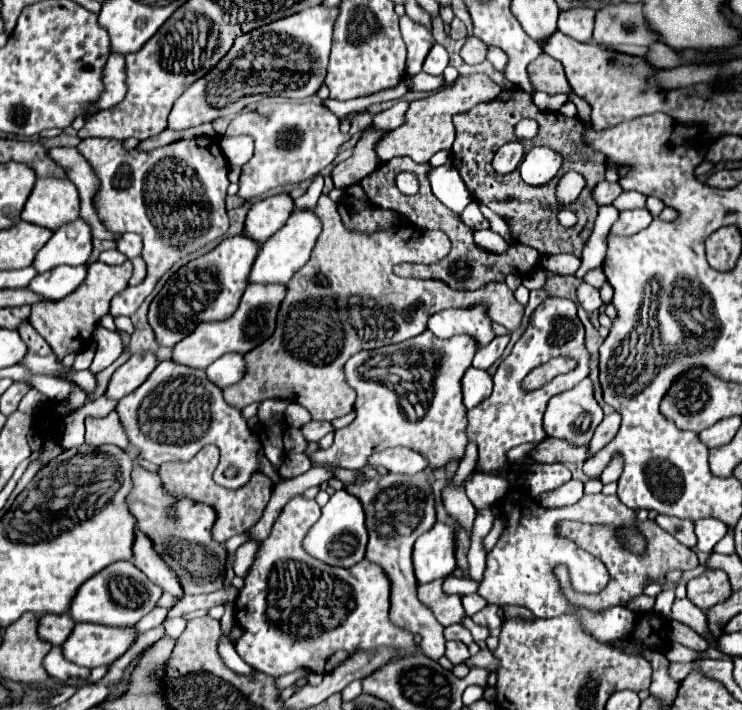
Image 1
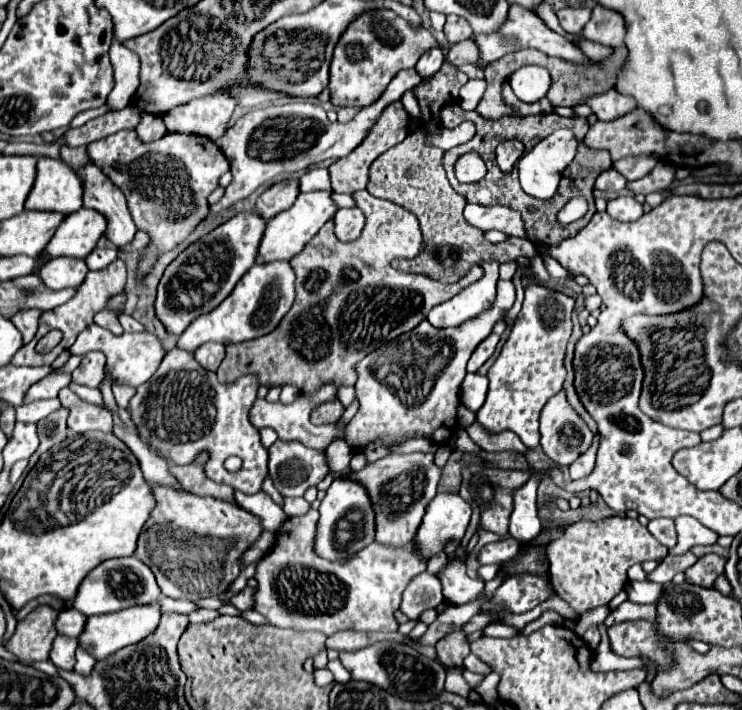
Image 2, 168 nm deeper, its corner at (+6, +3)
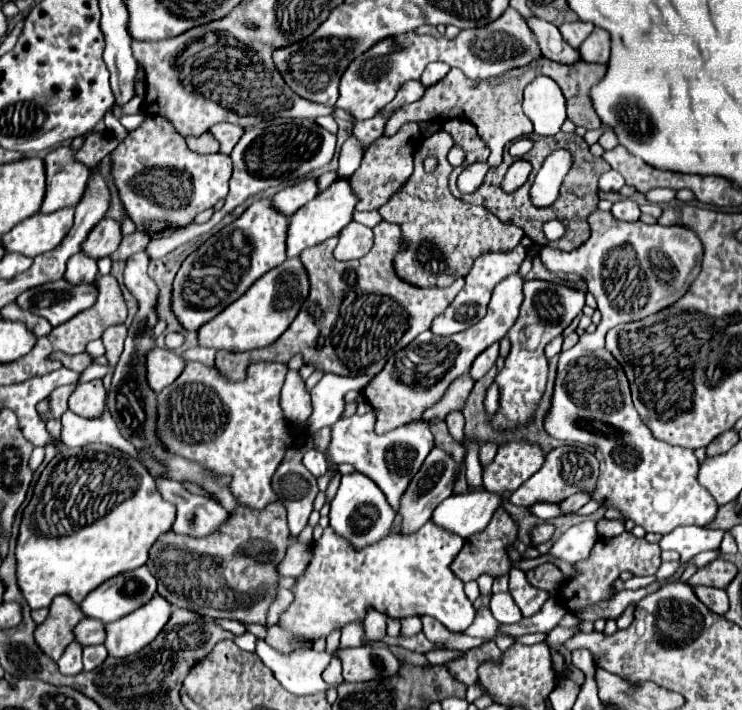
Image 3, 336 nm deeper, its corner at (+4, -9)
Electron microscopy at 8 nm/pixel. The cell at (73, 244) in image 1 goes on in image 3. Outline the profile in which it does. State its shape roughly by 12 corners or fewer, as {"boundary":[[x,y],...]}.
{"boundary":[[104,218],[80,244],[80,252],[100,260],[122,240],[120,222]]}

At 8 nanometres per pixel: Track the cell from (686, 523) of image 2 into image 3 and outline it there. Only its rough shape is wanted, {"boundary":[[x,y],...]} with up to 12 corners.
{"boundary":[[700,526],[674,528],[660,540],[680,562],[718,550],[724,532]]}

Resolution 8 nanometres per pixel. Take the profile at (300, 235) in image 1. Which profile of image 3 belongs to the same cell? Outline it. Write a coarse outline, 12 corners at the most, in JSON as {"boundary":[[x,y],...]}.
{"boundary":[[348,180],[290,216],[286,256],[336,236],[358,200]]}

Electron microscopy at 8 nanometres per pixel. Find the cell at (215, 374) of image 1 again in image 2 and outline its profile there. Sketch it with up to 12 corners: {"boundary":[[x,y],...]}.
{"boundary":[[206,342],[194,350],[206,370],[216,370],[224,344]]}

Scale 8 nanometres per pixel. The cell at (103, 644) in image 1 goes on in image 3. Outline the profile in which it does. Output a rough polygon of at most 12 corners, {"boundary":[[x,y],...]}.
{"boundary":[[150,604],[106,624],[104,646],[114,658],[140,652],[166,626],[170,604]]}

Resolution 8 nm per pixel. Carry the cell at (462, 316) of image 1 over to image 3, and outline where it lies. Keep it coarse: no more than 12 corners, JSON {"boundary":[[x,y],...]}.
{"boundary":[[524,246],[490,252],[474,262],[466,286],[444,314],[436,336],[480,322],[492,288],[518,272]]}

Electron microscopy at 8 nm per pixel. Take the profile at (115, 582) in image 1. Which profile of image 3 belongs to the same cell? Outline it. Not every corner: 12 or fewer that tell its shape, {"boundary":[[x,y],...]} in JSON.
{"boundary":[[146,566],[94,588],[80,604],[108,624],[154,598]]}

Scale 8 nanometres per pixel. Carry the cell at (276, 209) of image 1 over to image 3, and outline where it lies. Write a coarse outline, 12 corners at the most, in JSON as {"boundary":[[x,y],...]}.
{"boundary":[[306,178],[280,190],[272,206],[292,216],[318,194],[316,180]]}

